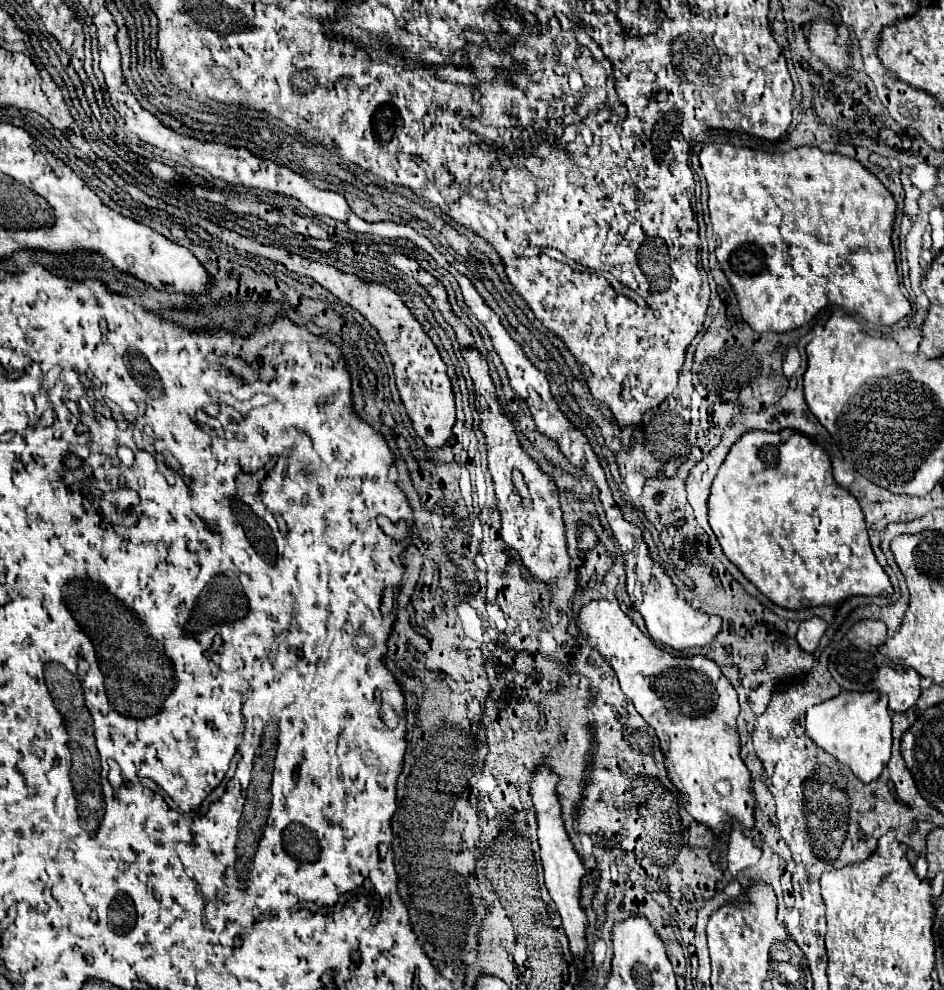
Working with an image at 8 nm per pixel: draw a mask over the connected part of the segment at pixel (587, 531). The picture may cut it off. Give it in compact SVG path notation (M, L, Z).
M582 527L582 529L580 529L578 547L586 551L586 549L592 549L596 543L598 543L598 537L596 537L596 533L594 533L590 527Z

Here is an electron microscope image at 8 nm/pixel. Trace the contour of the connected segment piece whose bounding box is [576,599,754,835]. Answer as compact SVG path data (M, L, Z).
M594 599L586 603L578 613L578 631L584 635L588 645L598 651L614 669L620 689L624 695L634 703L636 711L654 727L662 751L664 763L668 769L668 777L678 787L684 799L686 811L698 821L708 825L714 833L722 833L726 823L734 817L752 827L752 811L754 811L754 797L750 793L750 773L740 759L740 739L736 733L736 717L738 717L738 697L730 681L722 675L720 667L702 655L680 657L672 655L660 647L656 647L642 631L620 611L618 601L608 599Z

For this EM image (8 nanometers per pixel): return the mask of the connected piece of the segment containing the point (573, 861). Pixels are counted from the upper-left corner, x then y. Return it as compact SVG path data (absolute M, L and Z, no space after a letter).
M536 767L536 775L534 775L534 781L530 785L530 791L532 791L532 799L534 799L534 807L536 807L536 817L538 817L538 843L540 843L540 855L542 855L542 867L544 867L544 881L546 881L546 889L552 897L552 901L558 905L558 911L560 911L560 917L562 917L562 923L564 923L564 931L570 939L570 951L574 953L574 957L578 959L578 965L580 965L580 959L586 951L586 937L584 937L584 927L586 927L586 915L578 903L578 897L580 897L580 877L586 873L584 865L582 865L582 859L578 857L572 841L568 839L568 833L564 829L564 823L560 819L560 803L558 803L558 797L556 797L556 781L558 781L558 775L554 775L548 767Z

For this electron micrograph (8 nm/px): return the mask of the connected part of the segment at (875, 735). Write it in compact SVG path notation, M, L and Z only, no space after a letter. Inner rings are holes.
M840 691L836 697L818 703L806 713L806 733L826 753L844 763L860 781L870 783L880 777L886 761L890 759L890 711L888 697L872 691Z

